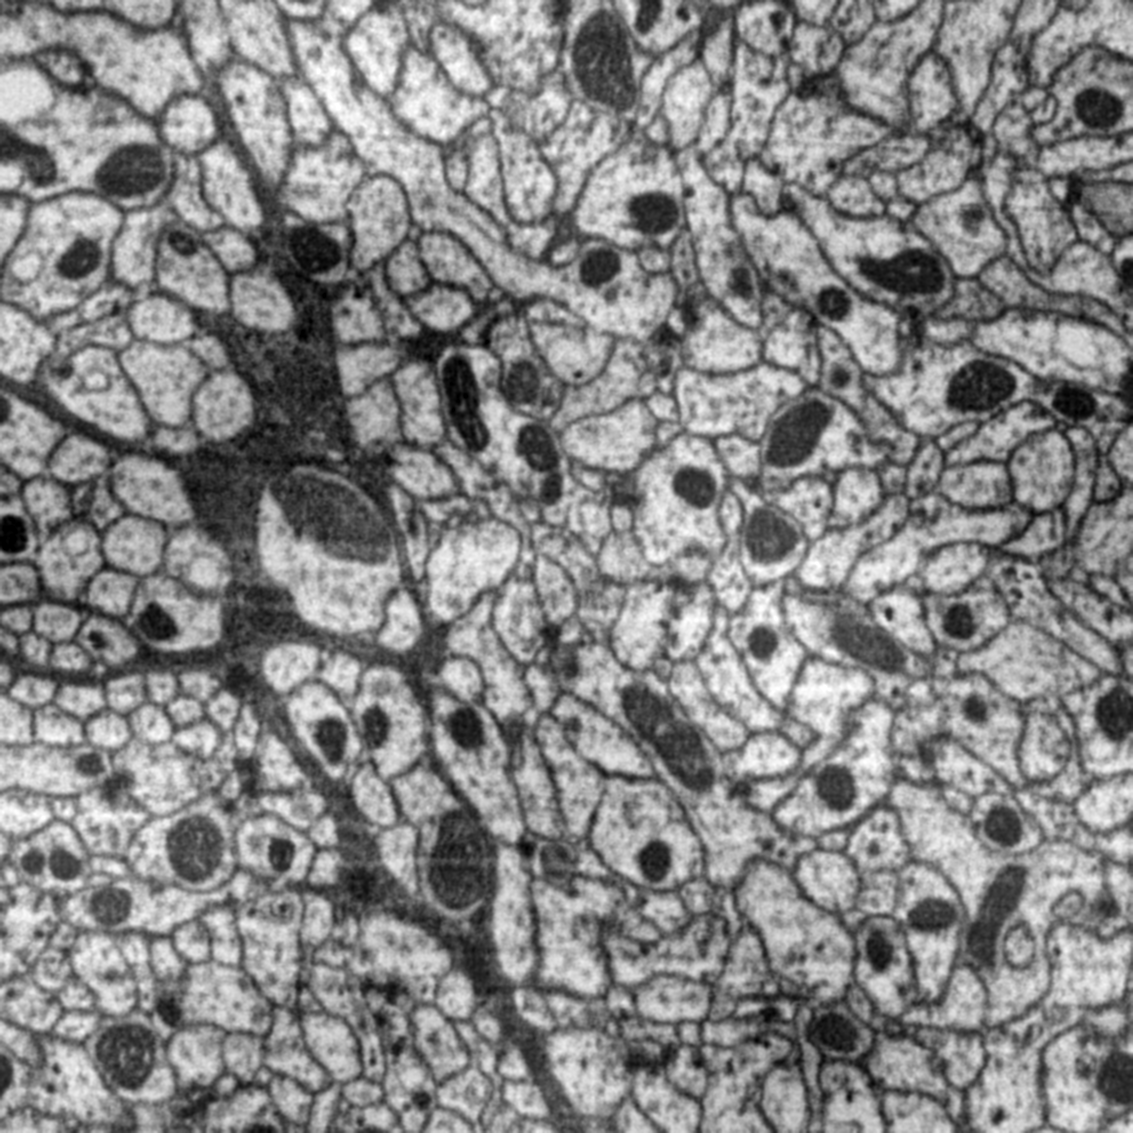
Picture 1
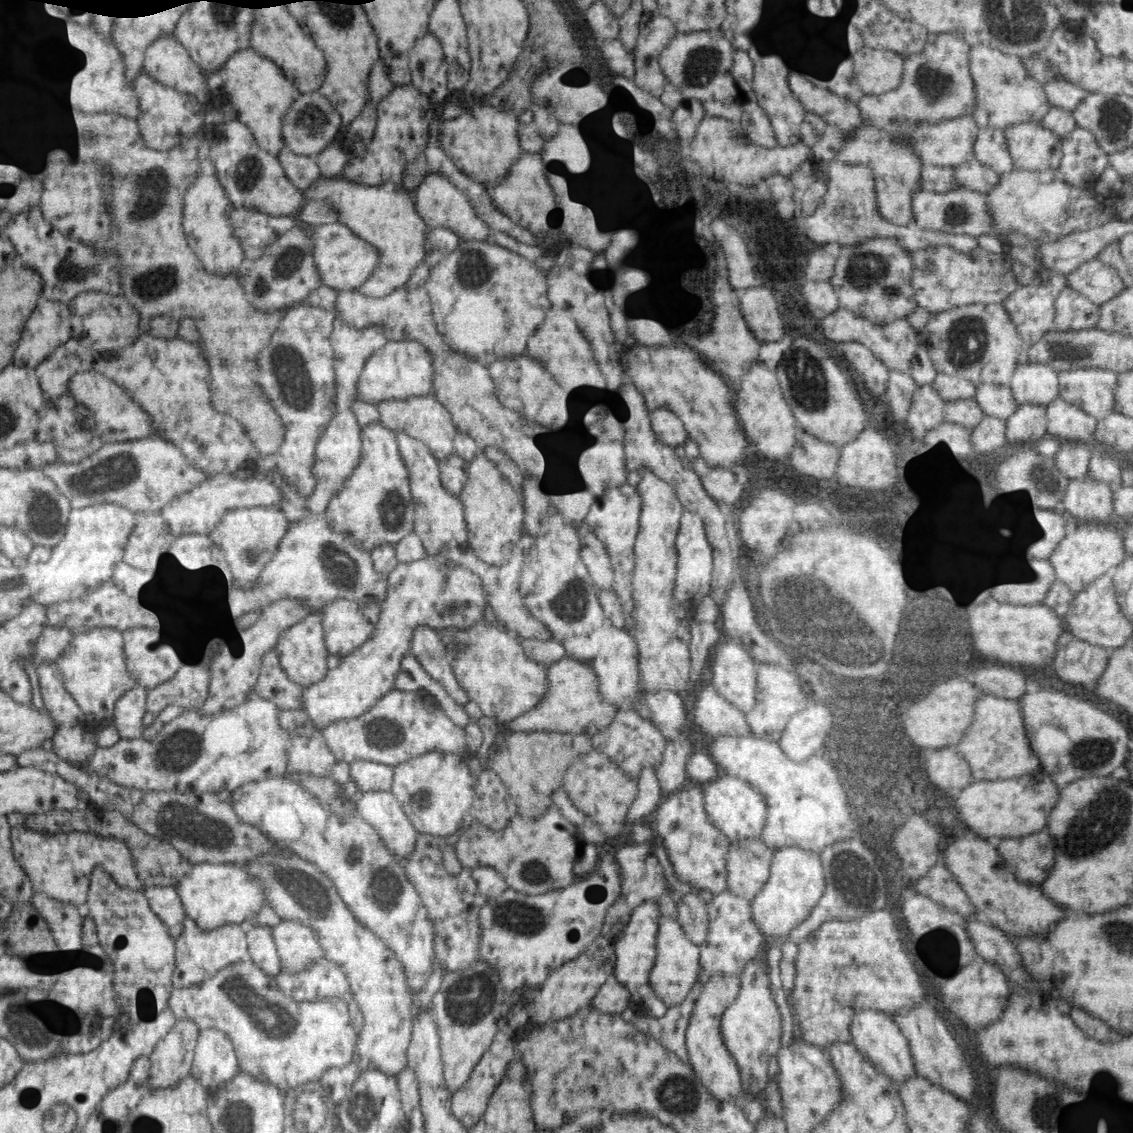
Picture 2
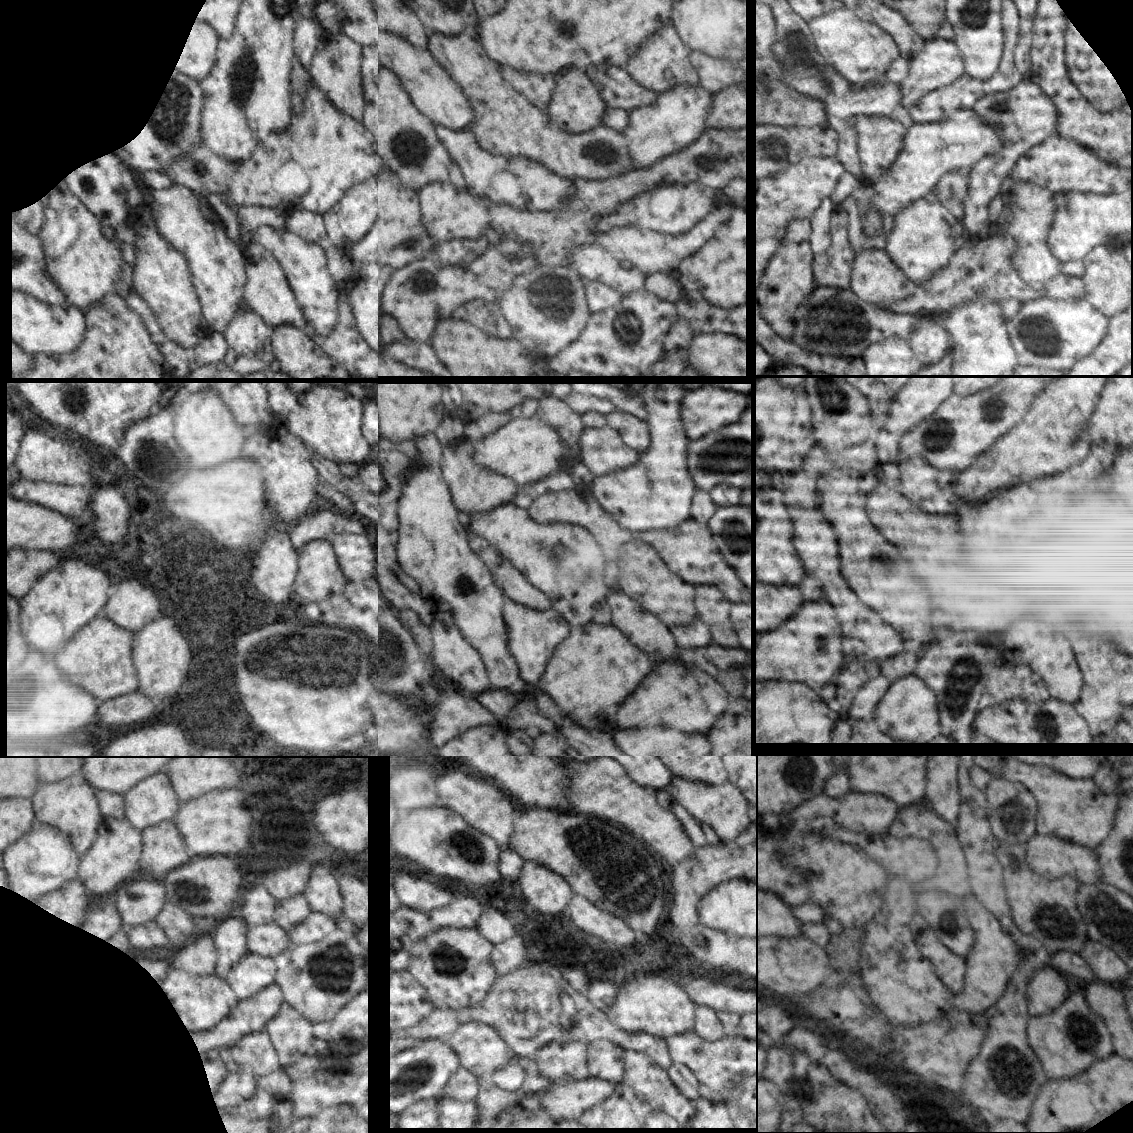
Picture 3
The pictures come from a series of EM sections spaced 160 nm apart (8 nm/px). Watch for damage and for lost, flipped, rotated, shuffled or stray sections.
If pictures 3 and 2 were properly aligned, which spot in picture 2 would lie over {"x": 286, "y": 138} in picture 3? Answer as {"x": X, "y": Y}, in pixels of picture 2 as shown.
{"x": 592, "y": 1084}

